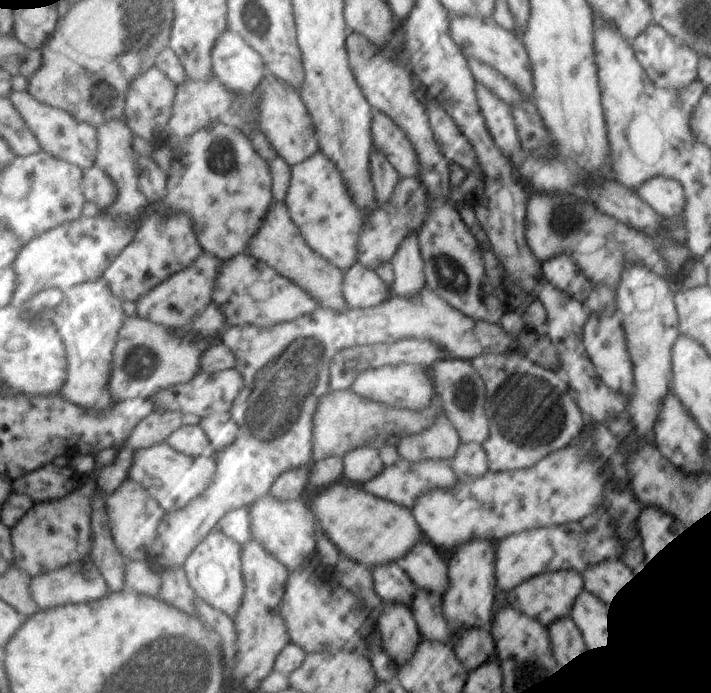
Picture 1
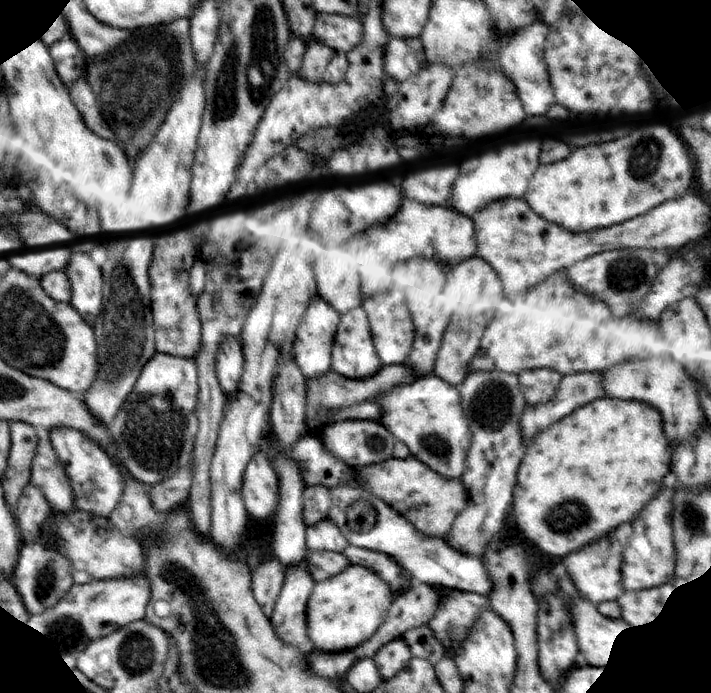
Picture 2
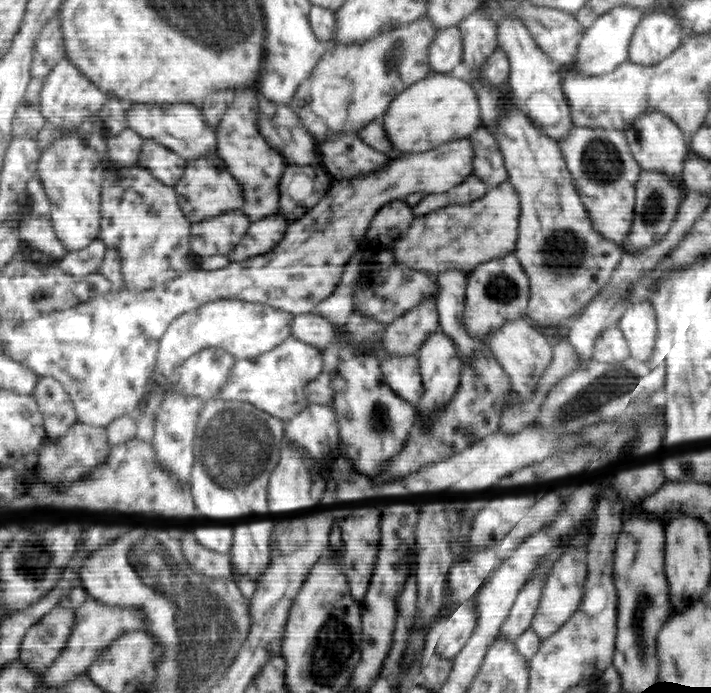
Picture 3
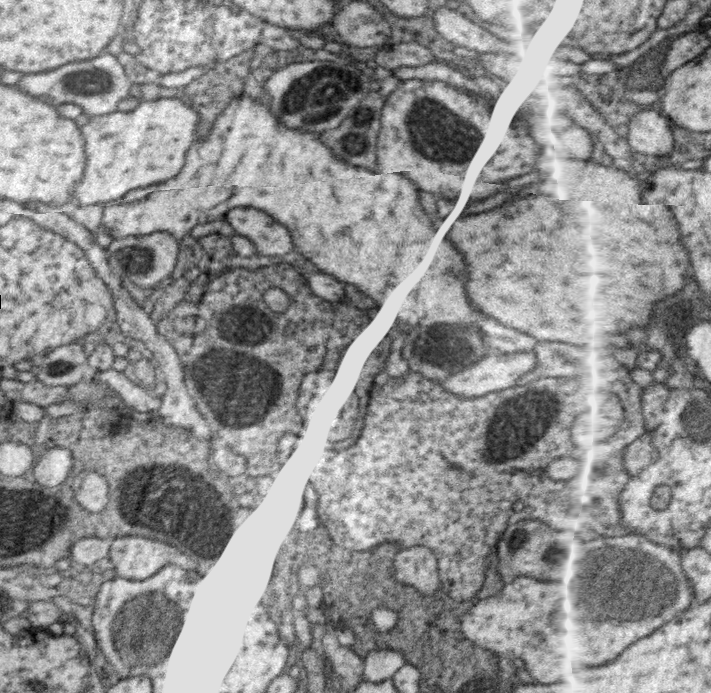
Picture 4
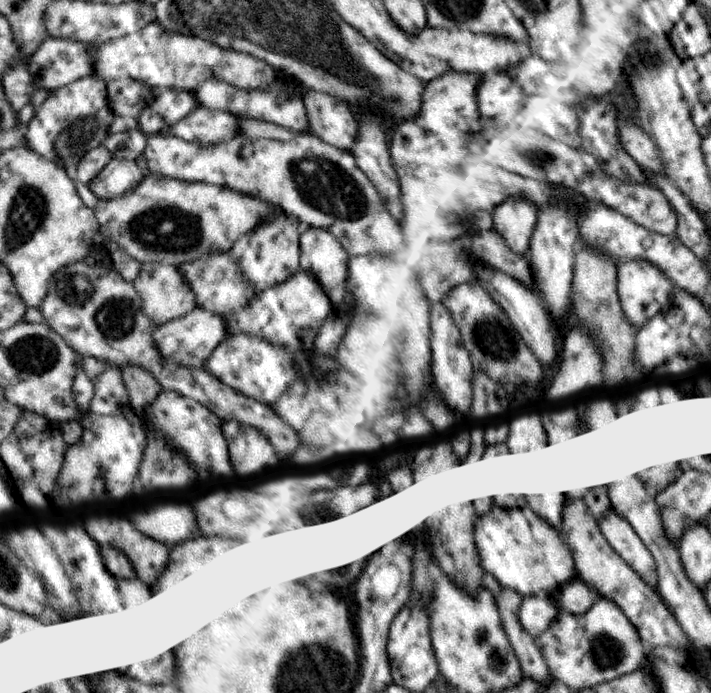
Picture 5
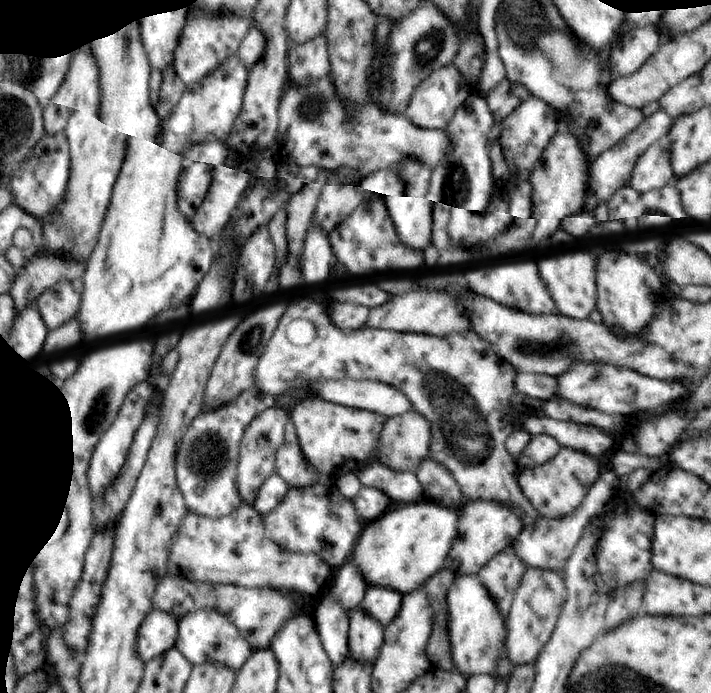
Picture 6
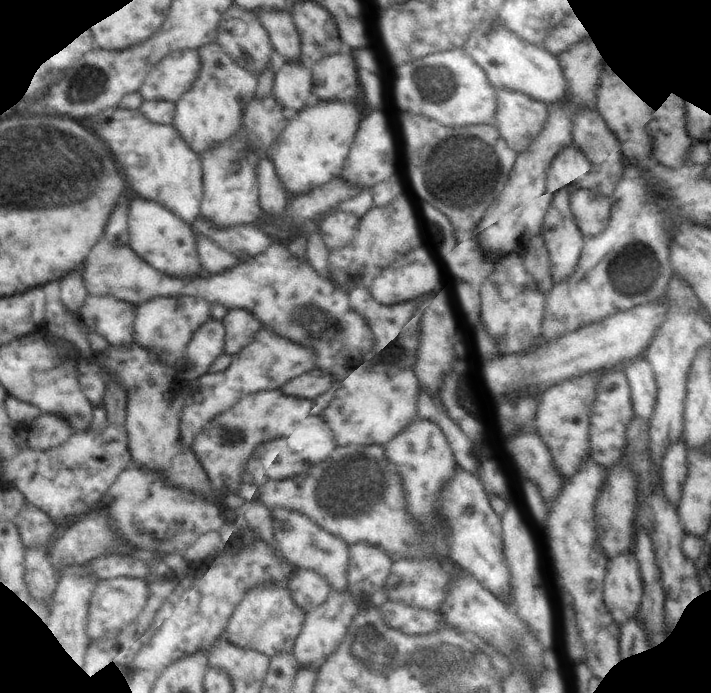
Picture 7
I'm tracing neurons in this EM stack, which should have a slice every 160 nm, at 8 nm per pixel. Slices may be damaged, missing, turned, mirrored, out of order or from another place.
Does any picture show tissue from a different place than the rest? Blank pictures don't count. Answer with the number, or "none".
4

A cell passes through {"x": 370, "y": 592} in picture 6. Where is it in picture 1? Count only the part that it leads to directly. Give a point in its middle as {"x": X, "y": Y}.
{"x": 391, "y": 583}

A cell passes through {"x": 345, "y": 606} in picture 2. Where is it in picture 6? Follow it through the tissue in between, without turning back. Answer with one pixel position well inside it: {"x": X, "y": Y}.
{"x": 409, "y": 547}

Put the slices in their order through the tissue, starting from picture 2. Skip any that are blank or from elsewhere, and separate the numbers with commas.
2, 5, 3, 7, 1, 6

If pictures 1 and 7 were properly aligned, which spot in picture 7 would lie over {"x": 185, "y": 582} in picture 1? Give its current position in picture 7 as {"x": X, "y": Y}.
{"x": 117, "y": 240}

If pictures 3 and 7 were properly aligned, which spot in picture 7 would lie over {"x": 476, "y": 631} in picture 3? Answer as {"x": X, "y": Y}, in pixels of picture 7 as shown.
{"x": 638, "y": 558}

